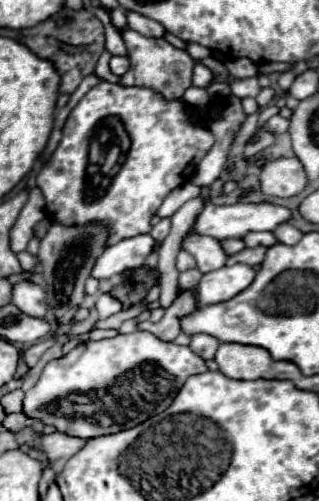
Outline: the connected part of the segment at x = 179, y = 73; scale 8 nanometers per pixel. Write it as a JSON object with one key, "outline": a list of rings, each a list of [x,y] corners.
{"outline":[[[126,29],[122,33],[122,39],[126,43],[128,59],[130,59],[130,69],[118,81],[122,87],[146,87],[146,89],[152,89],[154,93],[160,93],[166,101],[182,99],[184,91],[192,87],[194,59],[186,51],[176,49],[164,39],[144,37],[132,29]]]}

